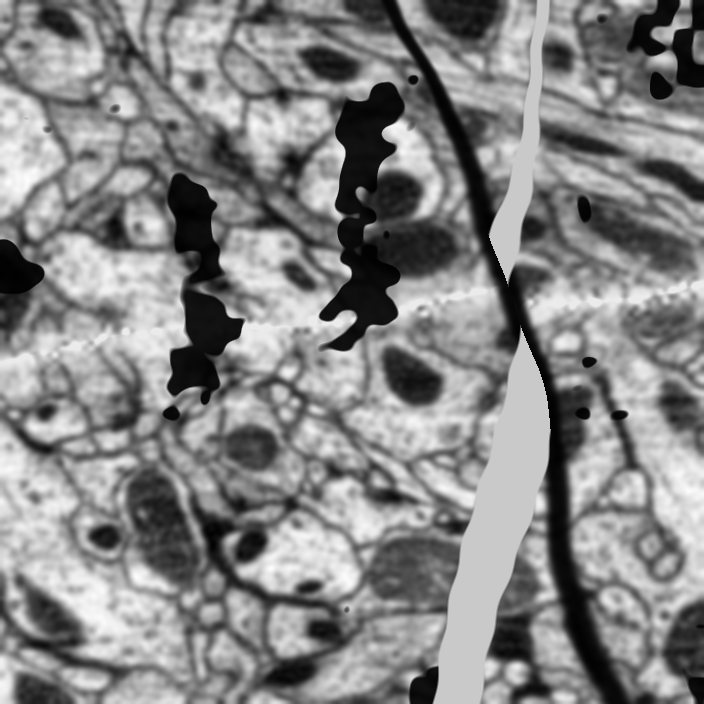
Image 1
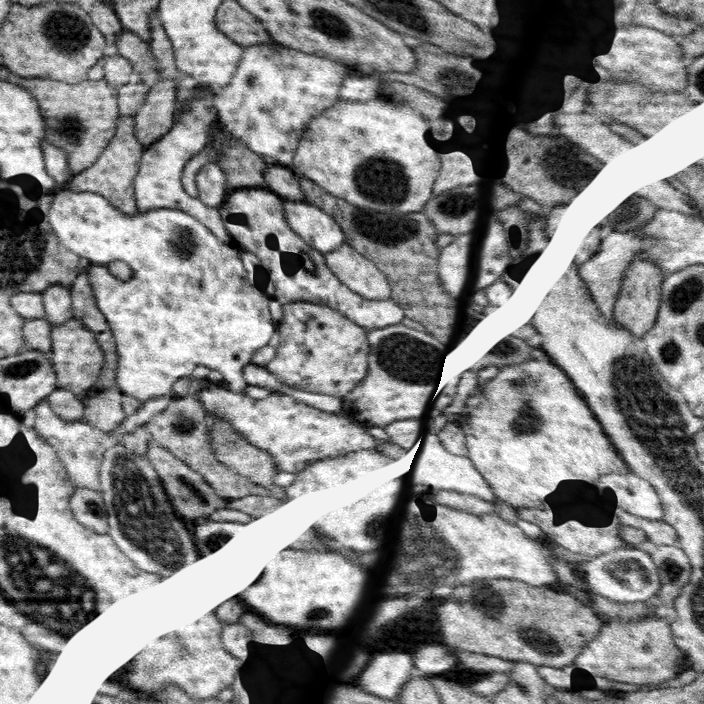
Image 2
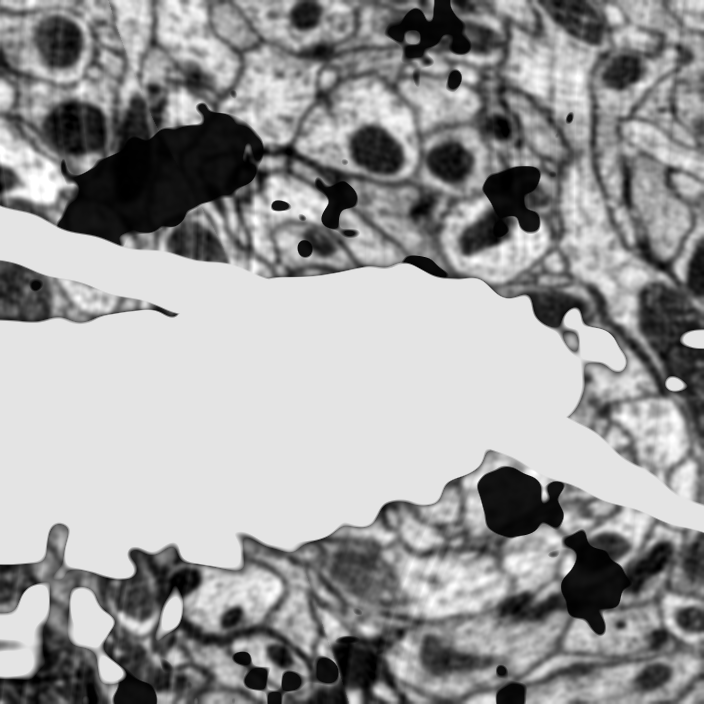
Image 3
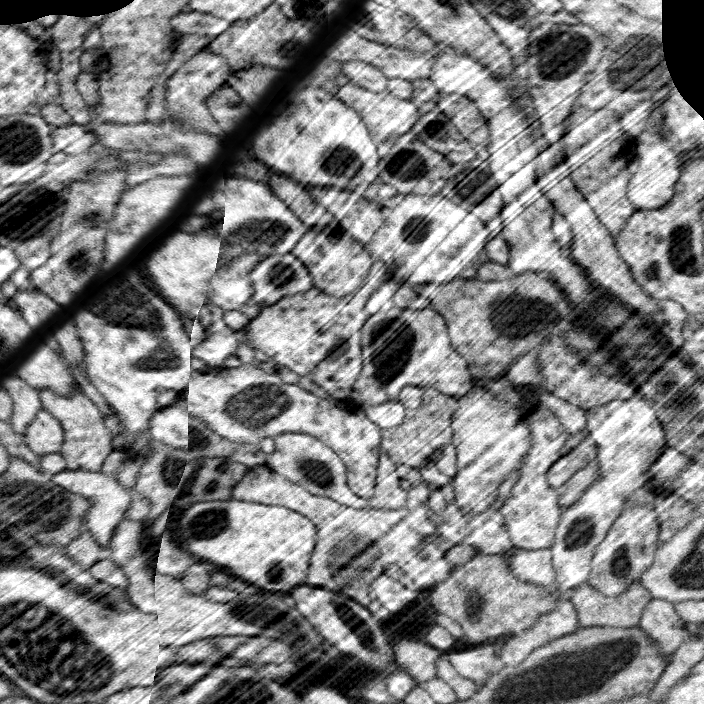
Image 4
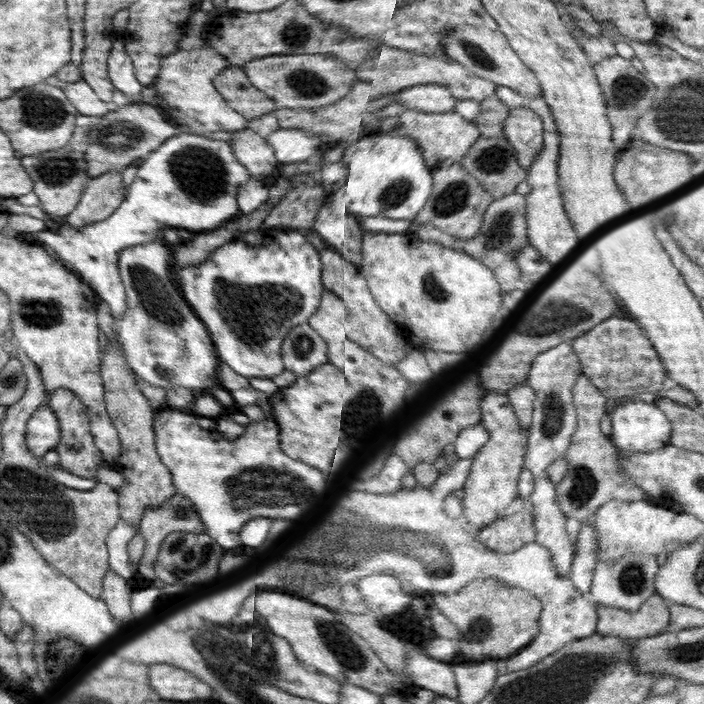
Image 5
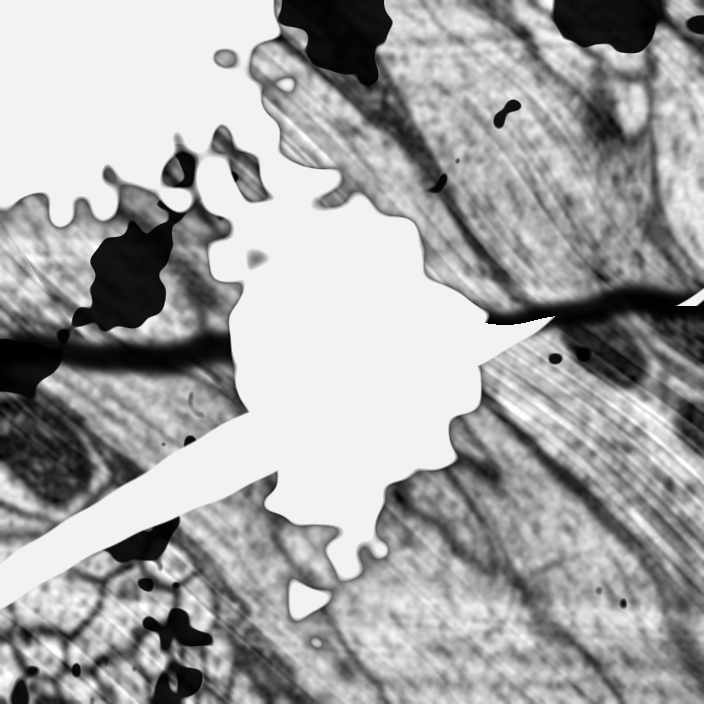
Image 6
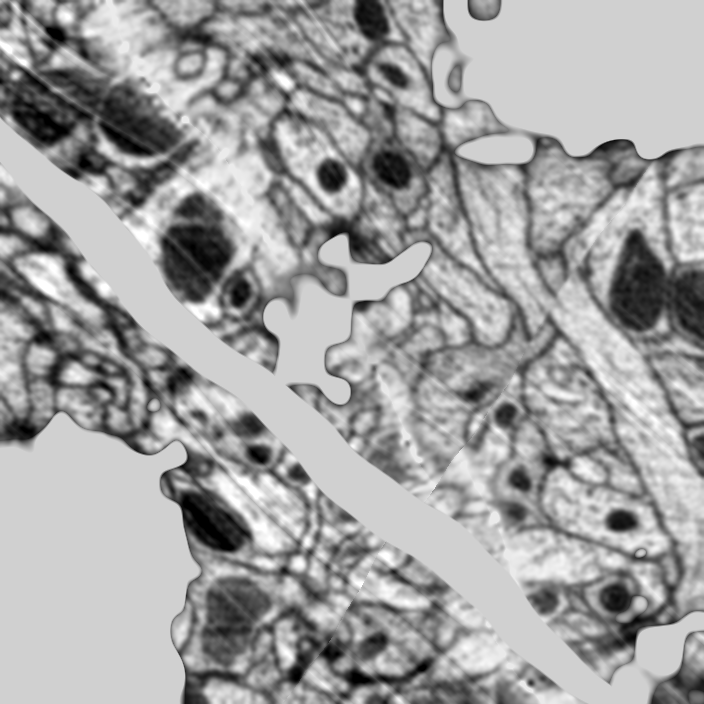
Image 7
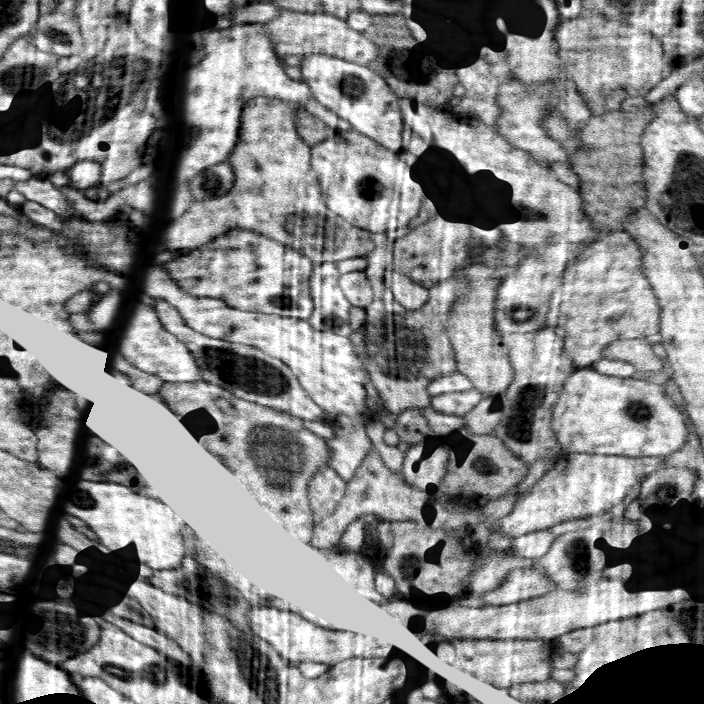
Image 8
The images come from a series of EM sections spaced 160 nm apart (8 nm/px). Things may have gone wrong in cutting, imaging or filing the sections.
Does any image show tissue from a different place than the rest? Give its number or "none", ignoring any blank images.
6

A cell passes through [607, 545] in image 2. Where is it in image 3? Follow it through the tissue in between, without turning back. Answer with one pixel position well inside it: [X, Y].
[570, 515]

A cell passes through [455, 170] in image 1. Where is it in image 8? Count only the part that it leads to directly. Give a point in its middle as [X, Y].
[297, 33]

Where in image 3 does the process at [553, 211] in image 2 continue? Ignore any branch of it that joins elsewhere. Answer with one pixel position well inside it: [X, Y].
[621, 83]

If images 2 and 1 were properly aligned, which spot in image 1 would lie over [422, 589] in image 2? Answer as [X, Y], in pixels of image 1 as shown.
[506, 613]

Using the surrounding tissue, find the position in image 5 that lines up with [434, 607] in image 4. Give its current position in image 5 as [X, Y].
[439, 611]

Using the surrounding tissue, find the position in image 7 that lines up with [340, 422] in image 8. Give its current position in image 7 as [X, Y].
[282, 570]

